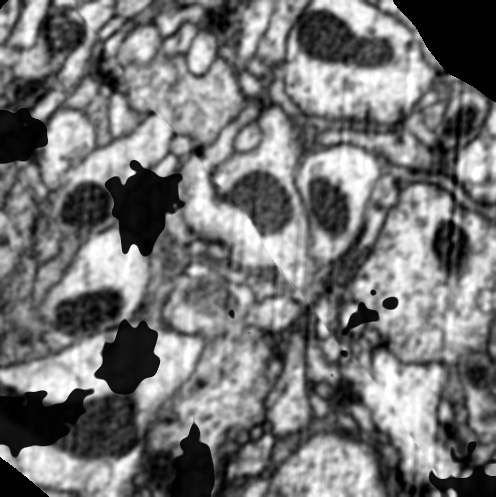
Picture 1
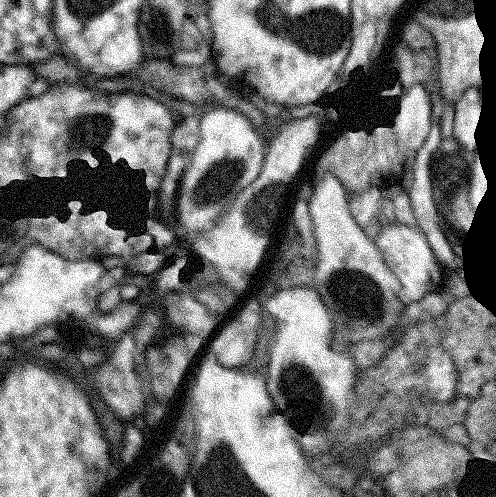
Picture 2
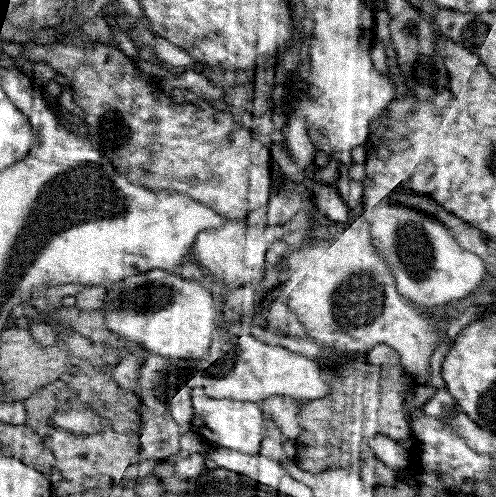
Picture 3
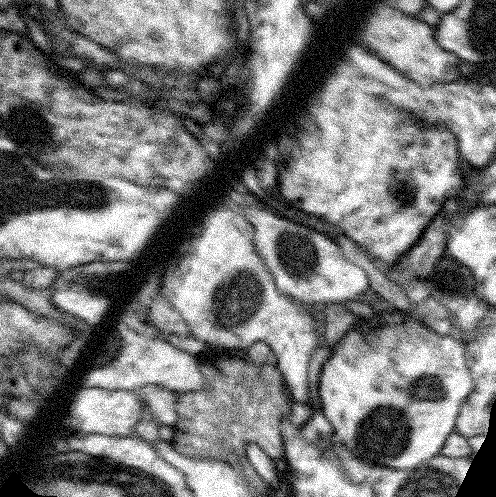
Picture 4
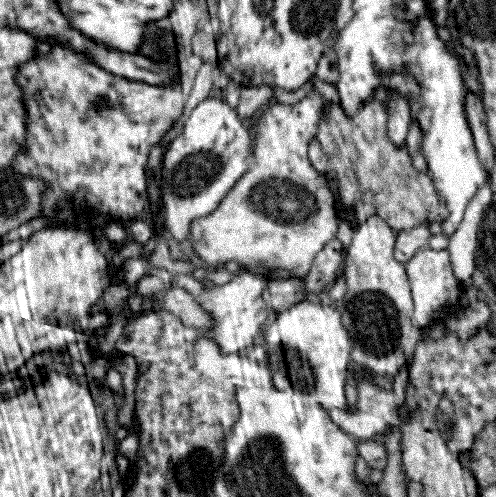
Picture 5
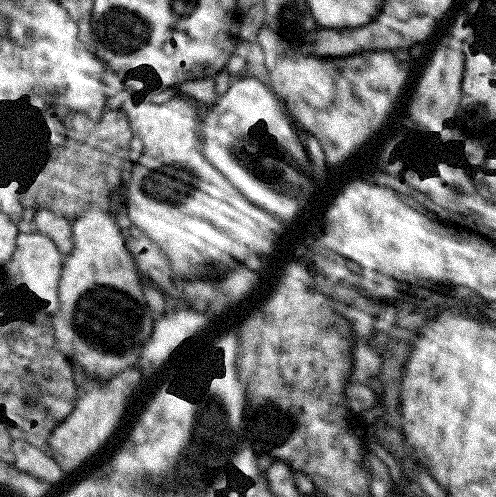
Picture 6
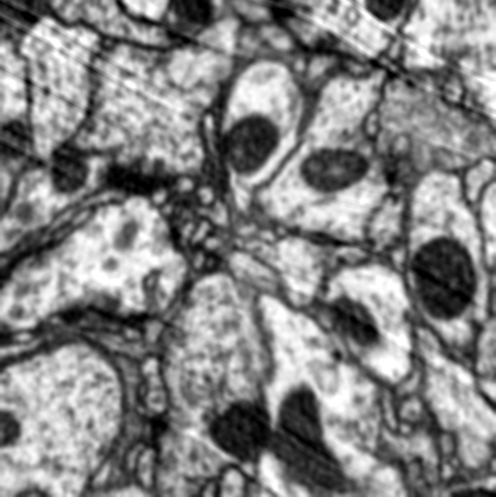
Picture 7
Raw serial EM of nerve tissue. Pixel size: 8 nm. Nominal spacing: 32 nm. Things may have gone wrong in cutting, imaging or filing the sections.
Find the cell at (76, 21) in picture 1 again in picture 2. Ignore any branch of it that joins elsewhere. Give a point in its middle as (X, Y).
(451, 171)

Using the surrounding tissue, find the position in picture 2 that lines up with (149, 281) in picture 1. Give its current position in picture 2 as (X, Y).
(277, 337)

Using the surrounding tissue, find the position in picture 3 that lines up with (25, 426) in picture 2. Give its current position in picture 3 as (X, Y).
(249, 3)

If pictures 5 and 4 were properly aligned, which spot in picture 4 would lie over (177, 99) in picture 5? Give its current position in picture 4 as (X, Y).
(385, 263)

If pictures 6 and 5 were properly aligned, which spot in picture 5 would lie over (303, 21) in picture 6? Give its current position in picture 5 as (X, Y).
(149, 49)

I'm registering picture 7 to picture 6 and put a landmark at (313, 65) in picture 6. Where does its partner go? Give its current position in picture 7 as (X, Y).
(177, 55)

